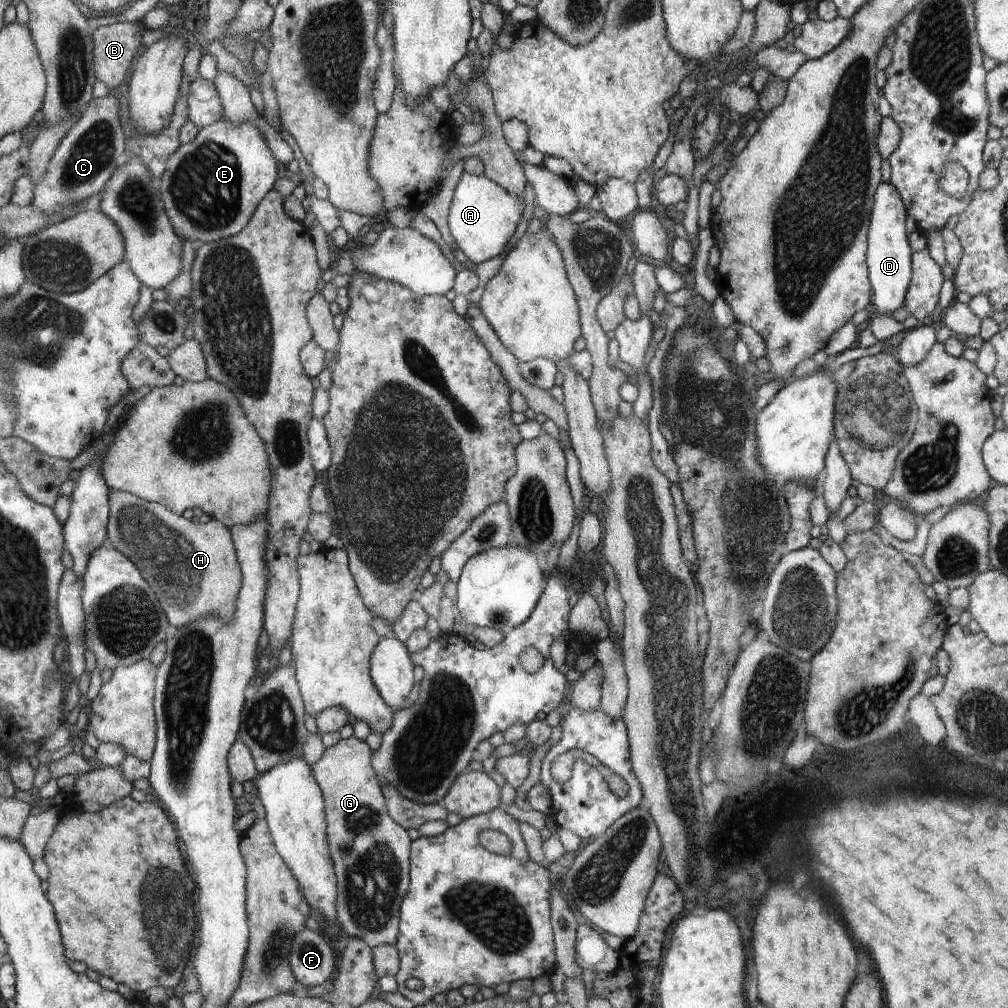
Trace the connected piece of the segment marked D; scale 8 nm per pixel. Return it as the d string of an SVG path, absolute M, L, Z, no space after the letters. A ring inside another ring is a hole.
M881 182L875 197L867 232L867 273L872 285L870 309L875 314L891 316L904 304L905 294L911 279L911 254L904 224L909 216L900 198L900 193L890 183Z

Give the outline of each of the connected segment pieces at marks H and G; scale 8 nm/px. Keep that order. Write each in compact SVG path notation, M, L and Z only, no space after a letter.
M113 488L108 489L108 500L107 543L134 563L144 580L156 592L172 626L186 626L209 615L219 617L224 623L229 623L233 619L242 584L242 573L227 526L212 518L193 524L192 521L166 509L164 505L151 503L132 493Z
M352 736L340 739L336 746L325 748L323 756L311 771L323 794L327 841L337 880L337 920L342 933L364 941L371 949L378 945L394 945L398 938L402 899L409 889L411 840L407 830L392 820L377 774L371 765L372 750Z

